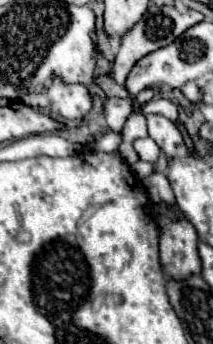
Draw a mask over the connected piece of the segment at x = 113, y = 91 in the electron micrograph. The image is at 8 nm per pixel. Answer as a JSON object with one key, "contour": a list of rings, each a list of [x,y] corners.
{"contour":[[[105,75],[100,77],[94,77],[94,83],[96,83],[109,97],[120,97],[123,99],[128,98],[127,91],[118,85],[111,76]]]}

